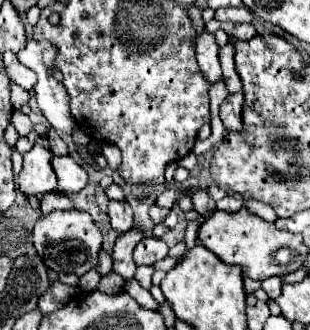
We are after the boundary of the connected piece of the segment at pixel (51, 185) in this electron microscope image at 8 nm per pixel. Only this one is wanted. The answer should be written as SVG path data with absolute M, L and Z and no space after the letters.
M35 144L23 154L23 168L17 176L17 186L25 196L41 196L57 190L57 178L51 160L53 152L41 144Z

